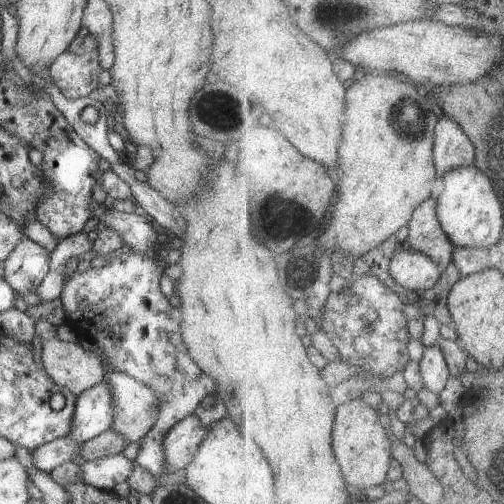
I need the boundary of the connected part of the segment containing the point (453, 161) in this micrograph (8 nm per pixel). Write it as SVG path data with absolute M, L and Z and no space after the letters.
M443 114L439 119L435 157L442 178L451 170L476 164L476 144L452 116Z

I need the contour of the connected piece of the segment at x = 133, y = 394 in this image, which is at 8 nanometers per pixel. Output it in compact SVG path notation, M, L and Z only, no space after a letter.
M124 373L109 374L108 378L117 406L110 430L136 442L156 422L159 399L151 387Z

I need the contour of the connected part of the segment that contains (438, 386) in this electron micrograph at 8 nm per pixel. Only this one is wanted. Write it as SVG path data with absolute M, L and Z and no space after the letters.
M441 344L425 347L424 357L420 362L427 389L436 394L442 394L448 386L451 368Z

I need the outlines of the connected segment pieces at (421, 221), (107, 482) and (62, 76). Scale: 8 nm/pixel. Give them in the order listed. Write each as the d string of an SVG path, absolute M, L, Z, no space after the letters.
M431 198L417 208L410 224L409 240L412 248L429 254L445 269L455 258L455 244L442 226L437 206L438 199Z
M121 453L86 461L79 465L80 478L83 478L84 484L113 491L118 482L126 480L132 474L135 464L135 460L128 459Z
M88 33L84 37L77 36L70 46L59 54L49 66L49 76L60 92L71 99L88 97L92 90L98 90L98 75L103 71L98 62L99 42L97 36Z

